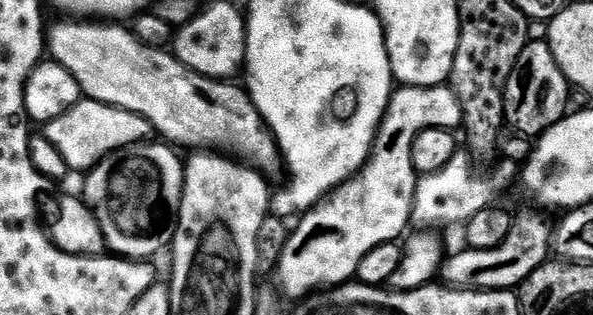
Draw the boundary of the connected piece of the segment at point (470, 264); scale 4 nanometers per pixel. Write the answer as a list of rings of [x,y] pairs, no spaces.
[[[541,217],[516,218],[507,239],[497,248],[463,249],[442,262],[440,278],[450,288],[511,291],[529,280],[531,274],[546,264],[551,255],[553,229]]]

